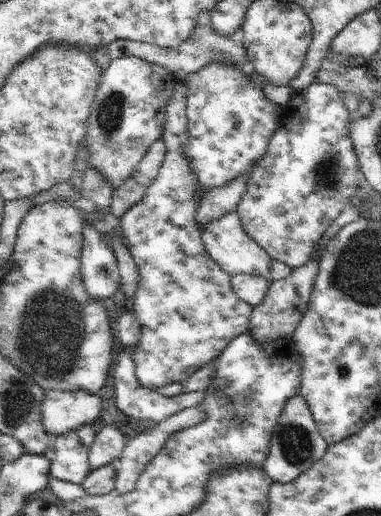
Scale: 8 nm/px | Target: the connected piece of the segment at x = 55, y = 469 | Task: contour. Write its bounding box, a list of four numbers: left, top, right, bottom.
[49,422,96,486]

